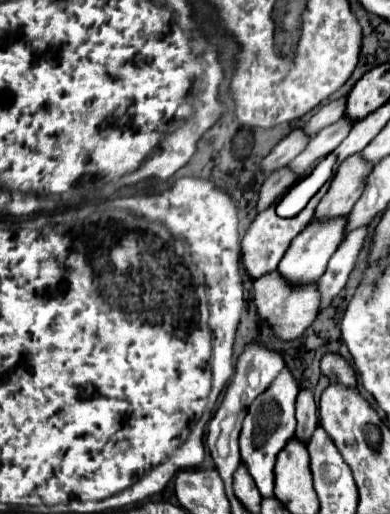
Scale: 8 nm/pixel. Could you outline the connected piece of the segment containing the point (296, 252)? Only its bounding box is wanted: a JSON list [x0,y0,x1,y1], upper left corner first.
[279,216,347,284]

